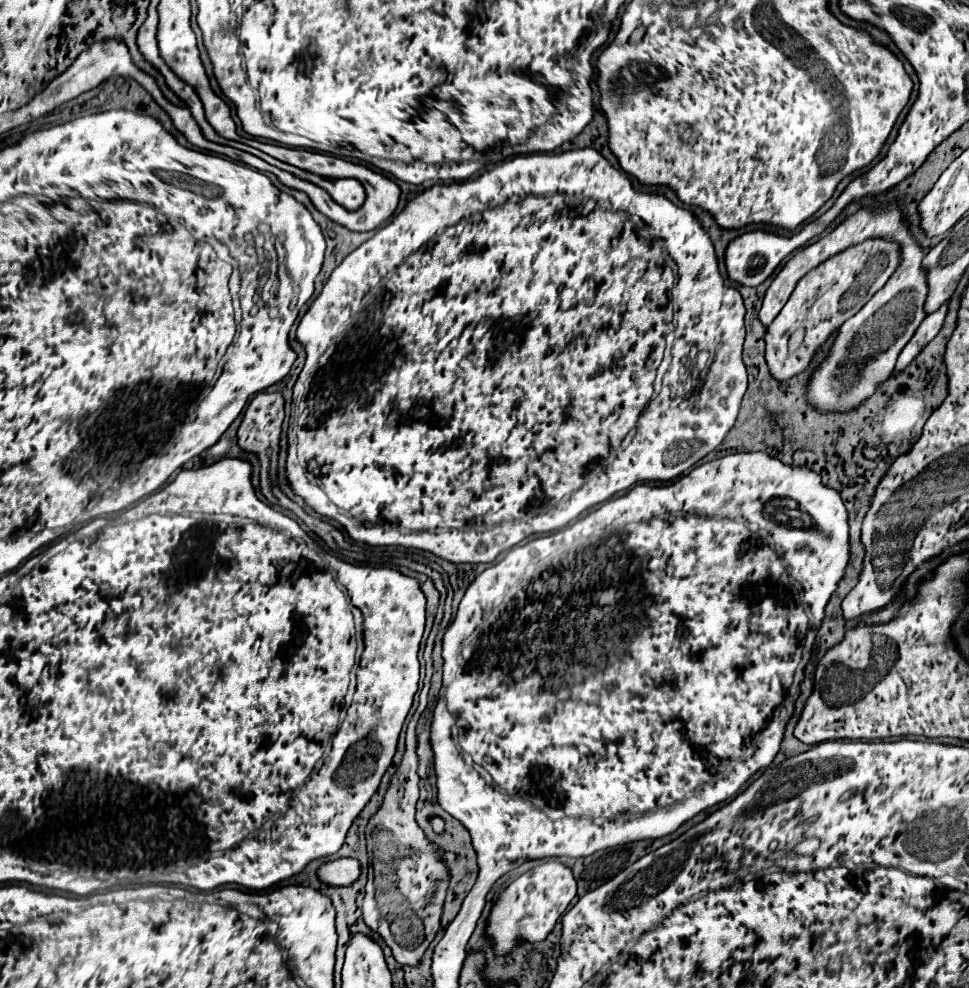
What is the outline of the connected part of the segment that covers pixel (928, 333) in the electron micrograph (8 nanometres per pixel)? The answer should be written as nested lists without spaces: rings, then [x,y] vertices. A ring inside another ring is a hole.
[[[950,300],[946,304],[942,304],[936,312],[926,316],[926,320],[922,320],[922,324],[918,326],[918,332],[912,336],[912,340],[902,350],[902,356],[898,358],[898,364],[896,364],[896,372],[906,368],[918,356],[918,352],[940,332],[944,318],[946,318],[946,312],[948,312],[948,304],[950,304]]]

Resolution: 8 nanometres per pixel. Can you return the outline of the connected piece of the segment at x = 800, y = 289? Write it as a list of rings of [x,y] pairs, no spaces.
[[[874,238],[848,246],[812,268],[796,284],[790,300],[766,332],[766,362],[776,380],[788,380],[804,372],[822,342],[854,316],[896,272],[902,262],[900,246],[892,240]]]

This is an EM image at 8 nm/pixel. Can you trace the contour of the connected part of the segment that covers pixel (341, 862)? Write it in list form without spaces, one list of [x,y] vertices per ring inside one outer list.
[[[338,858],[334,862],[328,862],[320,866],[318,878],[332,886],[348,886],[352,884],[360,874],[360,862],[354,858]]]

